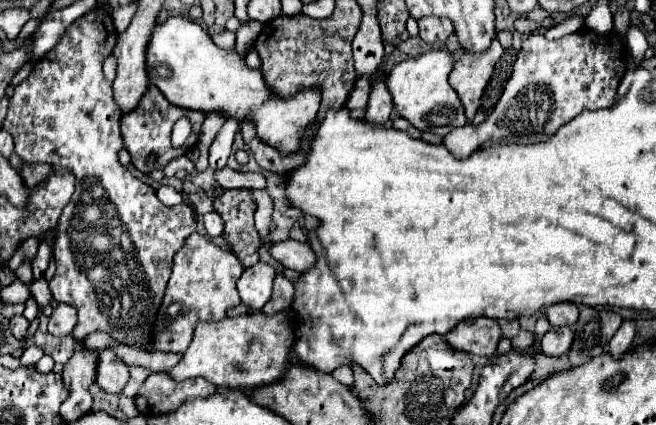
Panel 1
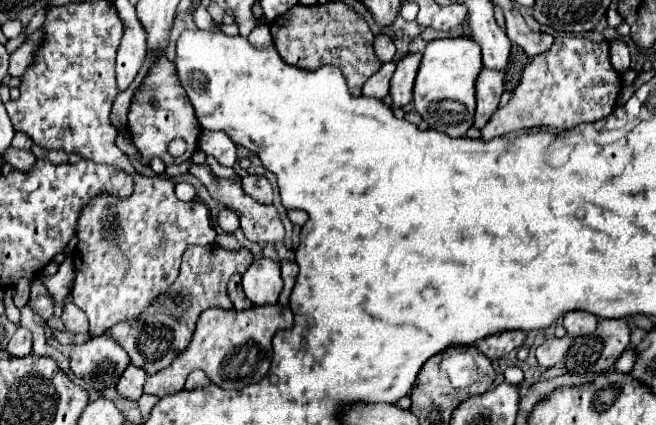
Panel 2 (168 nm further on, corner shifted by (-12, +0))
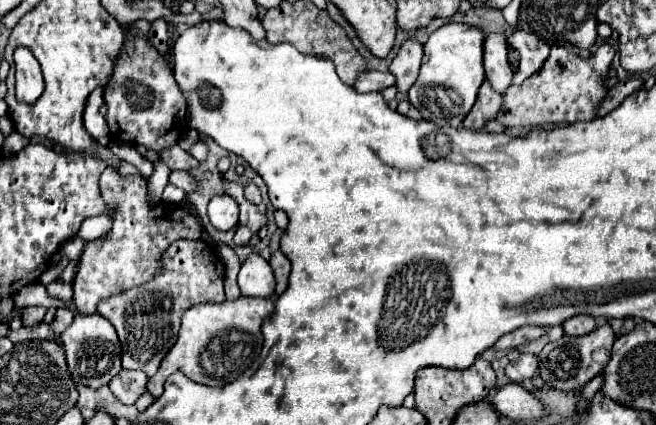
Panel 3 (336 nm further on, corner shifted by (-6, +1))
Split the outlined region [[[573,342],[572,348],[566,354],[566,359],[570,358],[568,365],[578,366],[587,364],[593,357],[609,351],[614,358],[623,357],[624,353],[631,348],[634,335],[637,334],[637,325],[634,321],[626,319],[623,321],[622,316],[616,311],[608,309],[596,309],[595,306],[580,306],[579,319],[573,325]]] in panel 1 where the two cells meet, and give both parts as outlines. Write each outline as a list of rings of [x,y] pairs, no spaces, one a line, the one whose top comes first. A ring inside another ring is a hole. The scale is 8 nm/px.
[[[580,306],[579,319],[573,325],[572,348],[566,354],[566,359],[570,358],[568,365],[578,366],[587,364],[593,357],[601,355],[609,350],[609,343],[616,331],[622,325],[623,319],[616,311],[608,309],[596,309],[595,306]]]
[[[626,319],[619,327],[618,331],[612,337],[609,343],[609,353],[614,358],[623,357],[624,353],[628,352],[631,348],[634,335],[637,334],[637,325],[634,321]]]

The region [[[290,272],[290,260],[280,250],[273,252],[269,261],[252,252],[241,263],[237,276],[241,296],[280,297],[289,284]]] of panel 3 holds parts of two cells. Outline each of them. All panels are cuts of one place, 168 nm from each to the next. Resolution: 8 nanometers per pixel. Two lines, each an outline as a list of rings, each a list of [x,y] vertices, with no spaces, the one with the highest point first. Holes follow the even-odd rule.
[[[277,250],[271,254],[269,263],[276,280],[275,296],[280,297],[289,284],[291,263],[280,250]]]
[[[252,252],[243,263],[237,276],[241,296],[274,297],[276,280],[269,261],[260,253]]]

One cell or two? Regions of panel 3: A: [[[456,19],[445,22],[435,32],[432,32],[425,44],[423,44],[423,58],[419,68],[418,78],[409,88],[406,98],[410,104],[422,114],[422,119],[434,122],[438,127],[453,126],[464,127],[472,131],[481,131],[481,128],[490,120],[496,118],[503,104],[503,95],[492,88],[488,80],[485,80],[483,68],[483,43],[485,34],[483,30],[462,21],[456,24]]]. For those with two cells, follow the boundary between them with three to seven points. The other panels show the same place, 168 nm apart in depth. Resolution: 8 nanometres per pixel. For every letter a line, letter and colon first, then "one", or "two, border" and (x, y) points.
A: two, border (484, 79), (479, 86), (473, 105), (461, 121), (463, 126)

